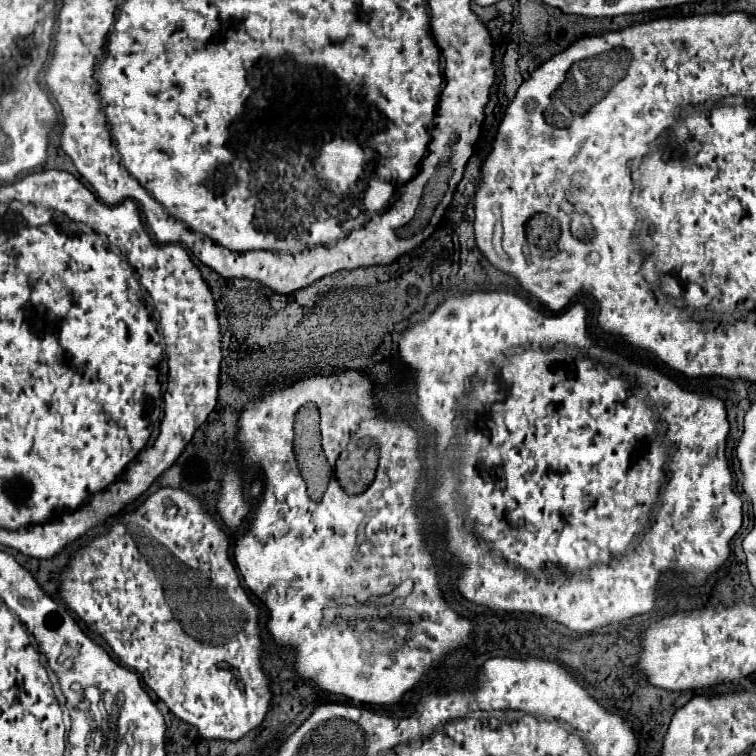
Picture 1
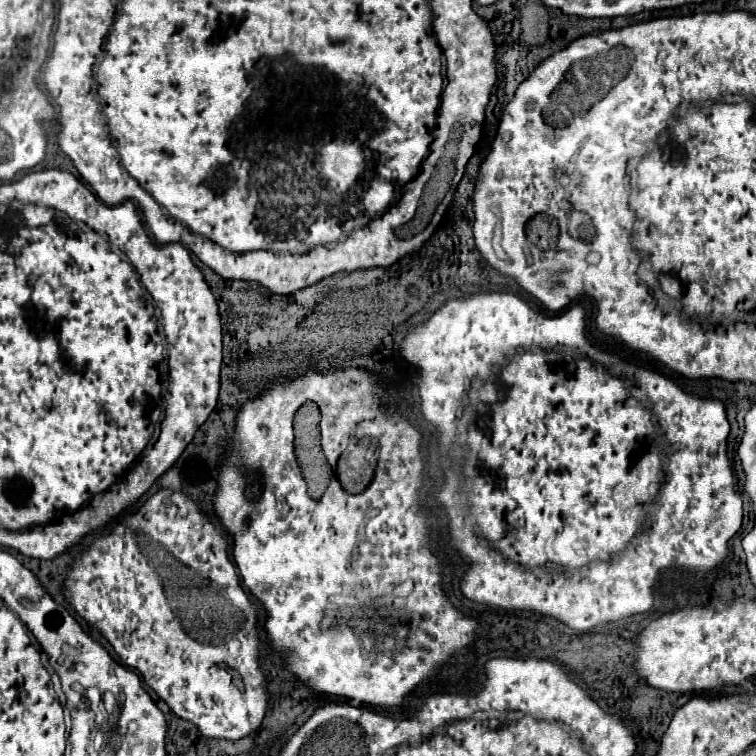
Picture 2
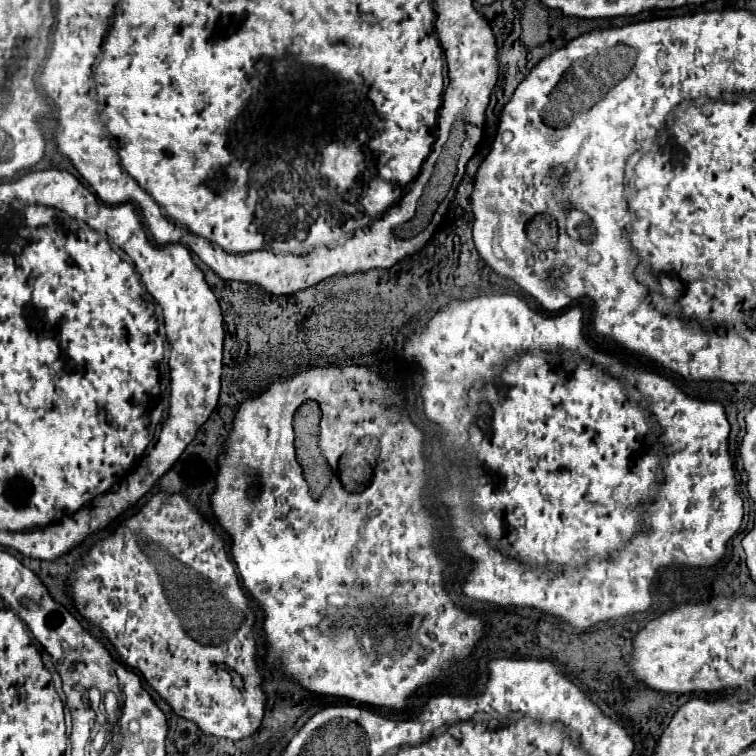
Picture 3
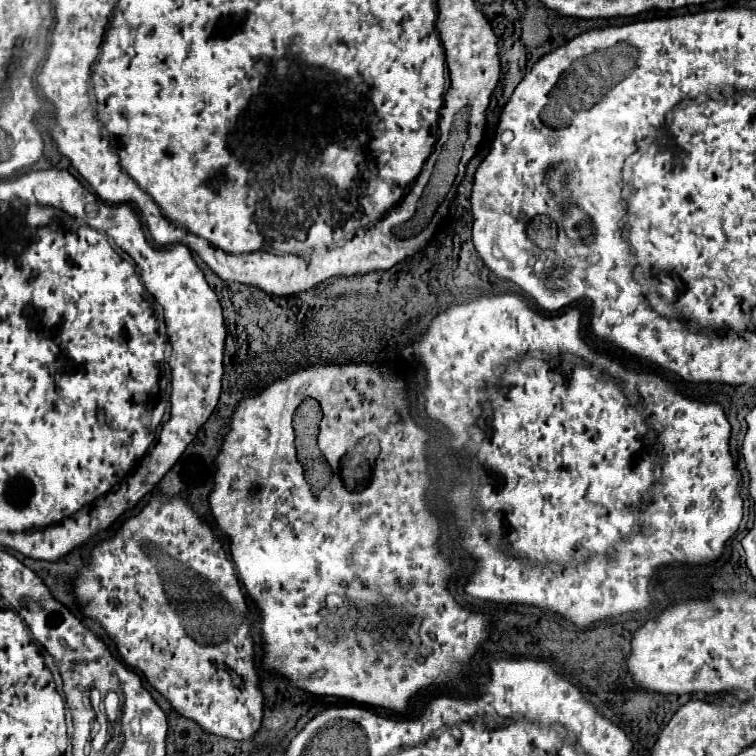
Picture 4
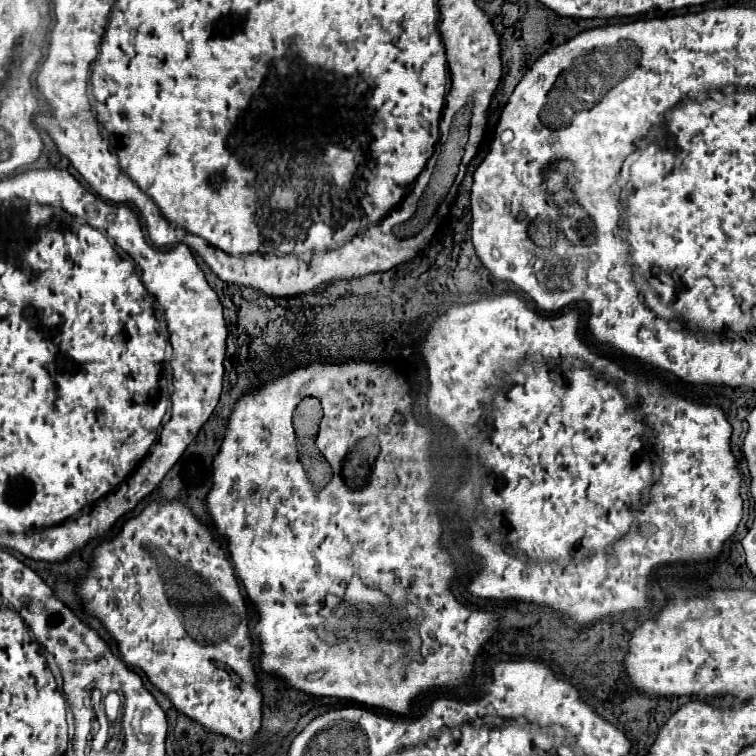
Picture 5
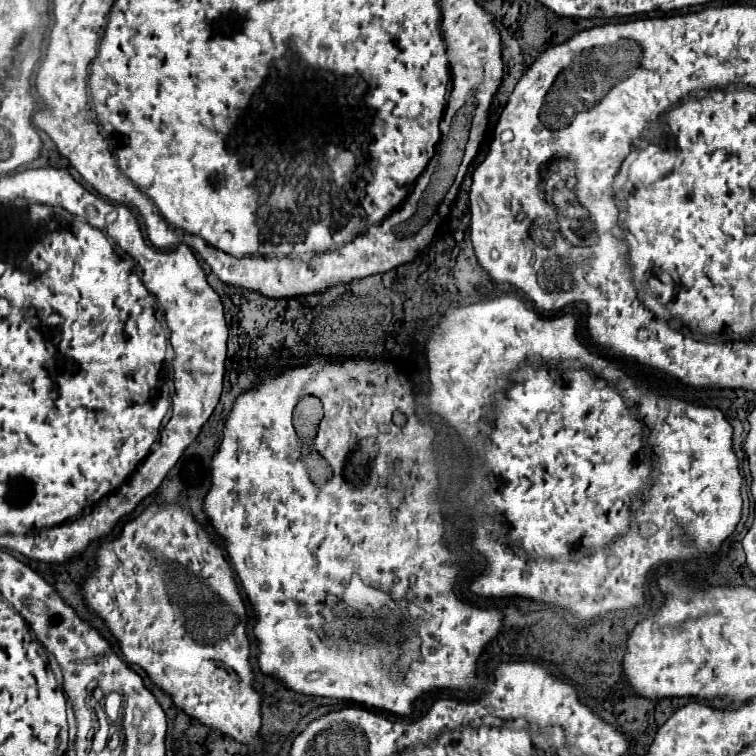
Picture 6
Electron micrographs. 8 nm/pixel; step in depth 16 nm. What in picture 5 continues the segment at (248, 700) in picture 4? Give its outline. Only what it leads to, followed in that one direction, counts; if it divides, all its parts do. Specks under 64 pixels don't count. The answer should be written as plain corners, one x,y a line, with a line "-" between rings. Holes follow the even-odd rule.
150,502
140,516
126,520
120,534
116,538
112,538
110,542
100,544
94,550
94,560
90,570
86,572
86,576
80,580
78,584
78,592
80,598
84,602
86,612
90,612
92,616
96,616
106,630
114,636
114,640
118,642
118,648
122,652
122,660
130,666
138,666
146,672
146,676
150,678
150,682
162,692
166,694
174,708
178,708
182,714
186,714
188,718
200,722
204,728
208,728
210,732
218,732
222,736
234,738
238,742
252,742
260,730
260,718
262,718
262,694
256,690
256,674
250,662
250,652
252,652
252,640
248,636
248,608
246,602
240,594
238,582
234,578
234,570
232,564
226,558
226,552
220,548
220,544
214,542
212,534
208,532
206,526
202,526
194,514
182,504
182,502

